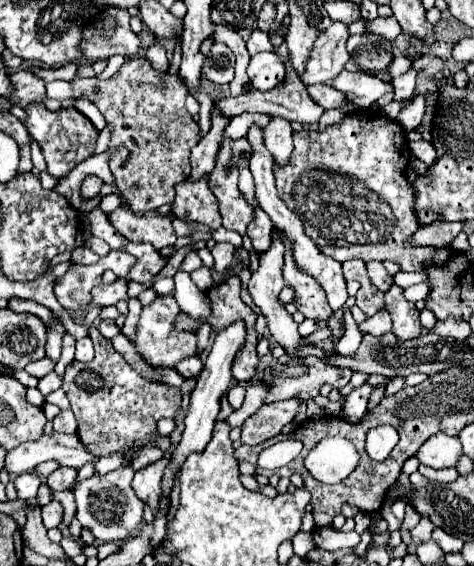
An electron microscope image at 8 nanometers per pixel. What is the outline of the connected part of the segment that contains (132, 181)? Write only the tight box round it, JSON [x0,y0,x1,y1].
[46,58,200,212]

